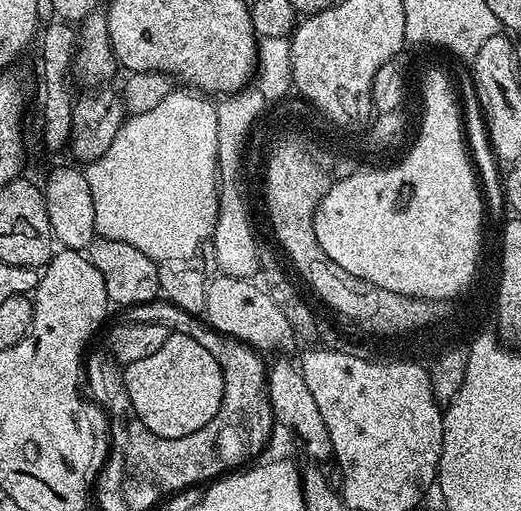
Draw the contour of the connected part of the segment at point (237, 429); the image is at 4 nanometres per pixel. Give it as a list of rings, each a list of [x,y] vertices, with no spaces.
[[[167,300],[129,306],[123,314],[125,323],[160,324],[164,325],[169,332],[185,334],[198,340],[198,344],[202,344],[202,348],[206,348],[206,352],[210,352],[210,356],[214,356],[214,360],[218,360],[222,368],[224,395],[214,420],[198,428],[198,432],[190,432],[190,436],[163,438],[161,442],[156,442],[156,446],[152,446],[152,450],[144,450],[144,454],[152,458],[148,466],[152,466],[152,470],[160,474],[160,479],[164,478],[164,482],[168,482],[173,492],[189,489],[184,482],[187,482],[190,488],[199,487],[201,485],[199,482],[211,483],[251,463],[253,461],[251,458],[255,454],[263,452],[264,445],[272,434],[274,419],[268,395],[266,362],[260,359],[263,357],[253,347],[246,342],[238,341],[237,338],[230,337],[229,334],[218,333],[203,317],[186,312]]]

